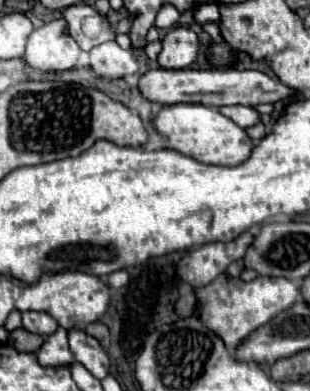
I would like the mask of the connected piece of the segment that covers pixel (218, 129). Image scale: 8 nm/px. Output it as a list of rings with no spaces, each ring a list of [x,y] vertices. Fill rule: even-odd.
[[[168,105],[154,117],[154,127],[168,137],[166,147],[180,151],[200,163],[234,167],[246,161],[254,149],[254,141],[248,137],[246,129],[238,127],[232,119],[224,117],[216,107],[206,105]]]

